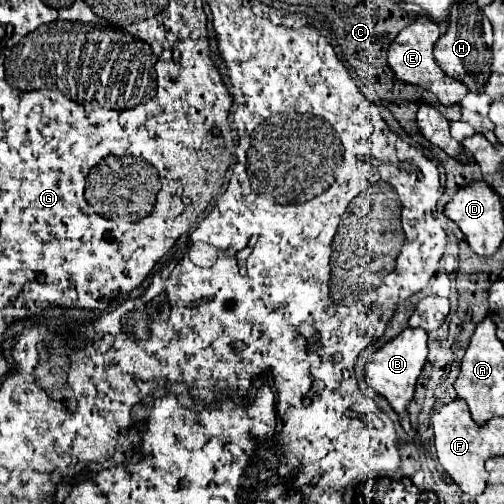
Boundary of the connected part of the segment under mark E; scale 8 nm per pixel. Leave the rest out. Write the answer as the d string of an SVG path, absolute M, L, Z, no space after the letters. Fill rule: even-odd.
M425 17L417 19L413 25L405 27L405 29L393 39L393 43L389 45L387 65L389 65L391 71L395 73L395 79L397 79L397 81L423 87L423 89L431 91L441 105L447 105L447 107L449 107L449 105L461 103L461 99L463 99L465 93L467 93L467 87L465 87L461 81L447 77L447 75L439 69L439 65L435 63L433 45L435 45L435 41L437 41L439 37L441 37L439 27L437 27L433 21L429 21L429 19L425 19Z

